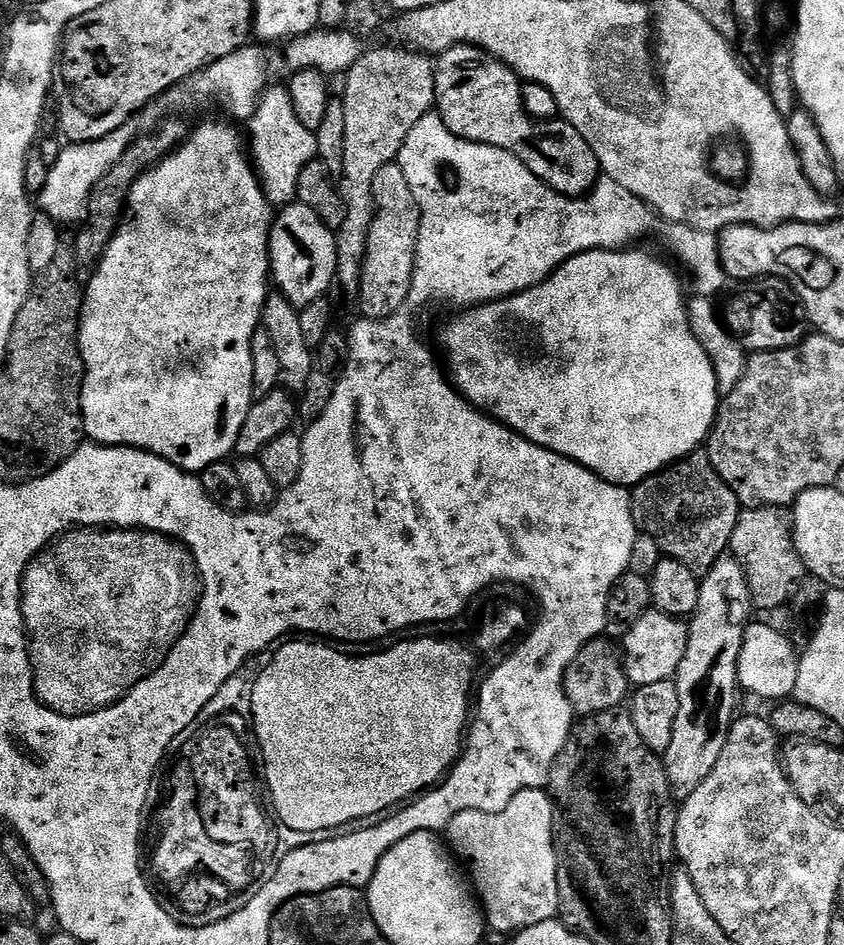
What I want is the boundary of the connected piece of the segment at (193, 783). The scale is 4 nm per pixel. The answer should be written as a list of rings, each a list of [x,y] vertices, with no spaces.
[[[232,702],[220,704],[222,708],[204,722],[194,718],[194,722],[190,722],[190,726],[186,726],[172,743],[169,796],[160,812],[160,841],[152,856],[151,875],[156,875],[164,884],[172,884],[168,888],[169,894],[198,928],[213,927],[219,920],[242,910],[242,906],[246,906],[246,902],[250,902],[250,898],[274,878],[288,852],[311,844],[314,839],[309,830],[284,827],[278,810],[274,808],[270,782],[266,782],[264,751],[260,748],[256,730],[246,730],[250,714],[234,714],[228,710],[230,704]]]

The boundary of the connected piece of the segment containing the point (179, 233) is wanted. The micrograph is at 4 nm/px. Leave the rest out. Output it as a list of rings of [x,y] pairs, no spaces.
[[[208,120],[200,124],[196,129],[191,129],[190,135],[183,145],[176,149],[172,155],[167,156],[163,162],[156,165],[150,172],[145,172],[140,180],[133,186],[130,197],[130,212],[133,212],[132,221],[121,223],[117,233],[108,244],[104,257],[100,259],[94,271],[91,273],[92,281],[87,281],[84,292],[84,308],[80,311],[80,353],[84,359],[84,389],[82,390],[82,414],[84,415],[84,430],[89,441],[109,446],[123,446],[126,448],[140,448],[144,452],[152,452],[156,456],[166,458],[174,466],[178,466],[183,472],[199,474],[206,470],[206,466],[221,463],[225,458],[231,457],[236,451],[238,434],[242,434],[242,422],[246,422],[246,414],[252,409],[254,403],[254,358],[252,357],[252,339],[257,328],[261,327],[264,314],[264,303],[270,295],[270,261],[268,259],[268,243],[272,237],[272,221],[274,219],[274,205],[266,198],[263,186],[260,185],[260,177],[257,176],[255,167],[246,151],[246,144],[240,141],[240,132],[235,123],[223,124],[220,120]]]

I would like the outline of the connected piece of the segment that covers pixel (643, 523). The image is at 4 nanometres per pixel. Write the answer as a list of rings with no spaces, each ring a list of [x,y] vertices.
[[[694,451],[672,467],[647,476],[631,489],[631,494],[637,529],[654,538],[667,559],[682,562],[692,572],[703,574],[729,551],[742,505],[734,490],[714,470],[707,451]]]

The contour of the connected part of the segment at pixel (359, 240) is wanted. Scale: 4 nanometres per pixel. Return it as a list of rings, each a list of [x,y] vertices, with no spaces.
[[[407,46],[396,48],[370,48],[360,56],[358,62],[343,77],[344,93],[342,99],[346,110],[346,146],[342,154],[342,170],[338,173],[338,187],[340,197],[346,206],[346,222],[335,229],[336,245],[338,246],[338,266],[336,278],[339,287],[344,287],[344,292],[352,298],[359,297],[362,266],[366,258],[366,246],[370,238],[370,226],[376,217],[376,203],[374,202],[374,177],[382,166],[397,163],[402,142],[410,130],[414,130],[418,118],[433,111],[438,100],[438,72],[432,69],[432,64],[427,55],[417,52]]]

